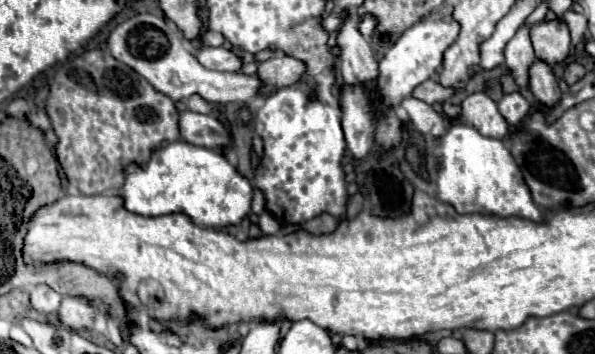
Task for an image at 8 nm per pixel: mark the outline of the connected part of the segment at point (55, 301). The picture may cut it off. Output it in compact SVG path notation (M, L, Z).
M38 284L32 294L30 294L30 304L34 310L38 310L40 314L44 316L50 316L50 314L56 314L58 312L58 306L60 306L60 300L62 296L58 292L54 292L50 286L46 284Z

